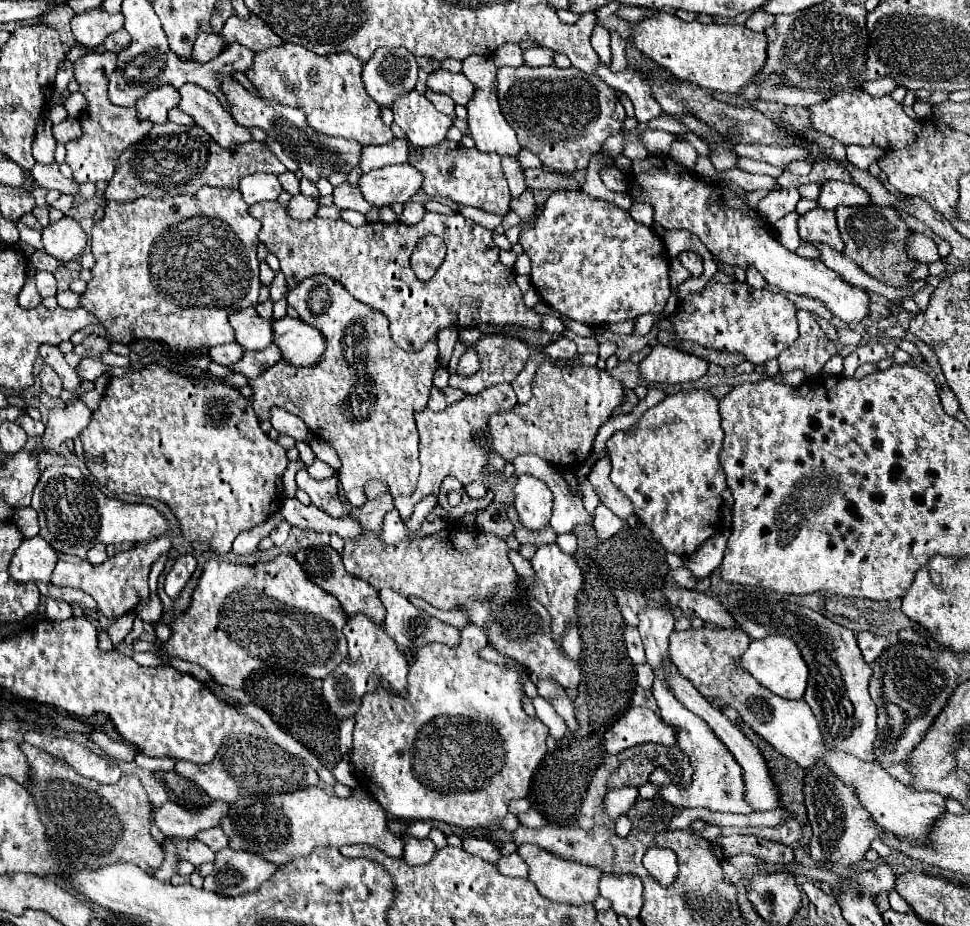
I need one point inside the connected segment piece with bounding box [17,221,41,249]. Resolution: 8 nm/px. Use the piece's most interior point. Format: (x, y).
(29, 235)

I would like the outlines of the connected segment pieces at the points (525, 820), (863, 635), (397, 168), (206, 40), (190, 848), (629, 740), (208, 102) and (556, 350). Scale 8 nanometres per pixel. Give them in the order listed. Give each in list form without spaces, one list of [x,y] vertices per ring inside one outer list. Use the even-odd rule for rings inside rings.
[[[531,807],[527,813],[521,813],[521,815],[519,815],[519,821],[521,821],[525,827],[533,827],[533,829],[541,829],[541,827],[547,825],[547,819],[545,819],[535,807]]]
[[[861,631],[857,633],[857,643],[859,643],[859,649],[861,649],[861,655],[867,663],[873,663],[879,653],[889,645],[889,641],[885,637],[877,637],[869,631]]]
[[[403,163],[365,173],[359,181],[359,189],[369,203],[383,207],[389,203],[409,201],[421,191],[421,183],[423,175],[413,165]]]
[[[199,31],[197,33],[197,39],[195,39],[195,45],[193,45],[193,57],[195,61],[199,63],[207,63],[211,61],[213,57],[217,57],[223,49],[225,49],[225,41],[221,35],[215,35],[215,33],[205,33],[205,31]]]
[[[165,837],[169,841],[175,841],[175,849],[179,849],[179,857],[183,861],[193,863],[195,867],[203,865],[203,863],[213,863],[215,861],[215,853],[203,845],[201,841],[195,839],[179,839],[179,837]]]
[[[633,707],[605,733],[605,749],[611,755],[641,743],[677,745],[675,725],[667,725],[647,707]]]
[[[187,83],[179,89],[181,103],[179,109],[185,111],[193,121],[203,127],[221,147],[231,147],[235,143],[251,141],[251,135],[247,129],[243,129],[229,111],[221,105],[221,101],[209,93],[207,89]]]
[[[561,337],[561,339],[549,343],[549,345],[541,347],[541,349],[543,349],[543,353],[547,353],[553,359],[571,359],[577,353],[575,343],[569,341],[569,339],[565,339],[565,337]]]

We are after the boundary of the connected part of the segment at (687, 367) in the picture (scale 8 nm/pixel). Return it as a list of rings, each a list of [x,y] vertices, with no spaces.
[[[657,343],[639,365],[641,377],[649,383],[687,383],[703,377],[707,369],[709,363],[705,359],[661,343]]]

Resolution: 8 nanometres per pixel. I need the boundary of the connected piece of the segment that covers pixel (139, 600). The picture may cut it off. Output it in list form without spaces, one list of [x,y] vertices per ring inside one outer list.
[[[159,537],[155,541],[149,541],[147,545],[135,545],[129,551],[115,553],[115,555],[107,557],[107,561],[103,561],[101,565],[93,565],[87,559],[61,553],[59,561],[53,569],[53,575],[51,575],[51,583],[59,585],[59,587],[81,589],[81,591],[89,593],[97,601],[101,613],[109,619],[115,619],[129,611],[135,611],[139,605],[149,603],[151,595],[147,589],[147,575],[149,575],[153,563],[163,553],[169,553],[169,549],[171,549],[171,541],[167,537]]]

